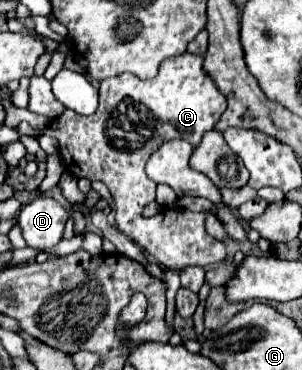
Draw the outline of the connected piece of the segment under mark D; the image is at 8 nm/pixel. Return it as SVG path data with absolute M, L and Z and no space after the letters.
M38 196L22 206L16 226L20 226L26 244L34 250L52 250L64 232L68 212L50 196Z

